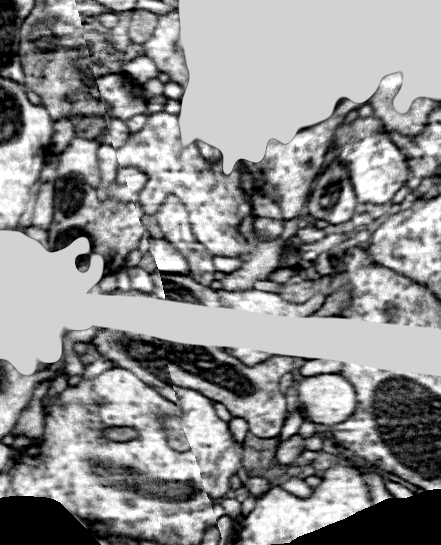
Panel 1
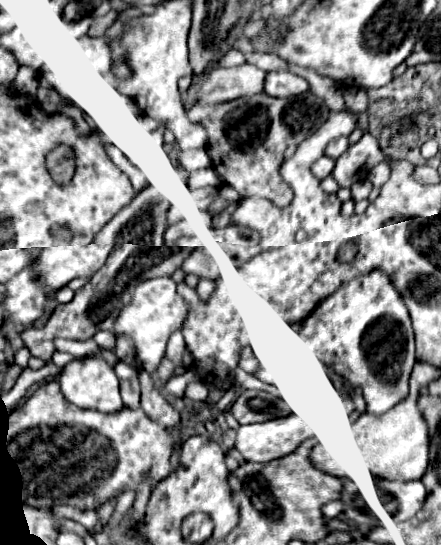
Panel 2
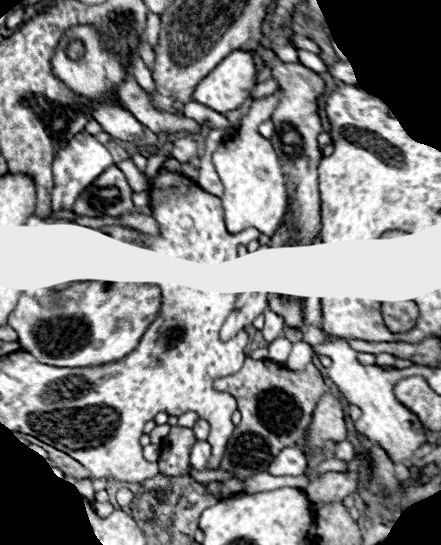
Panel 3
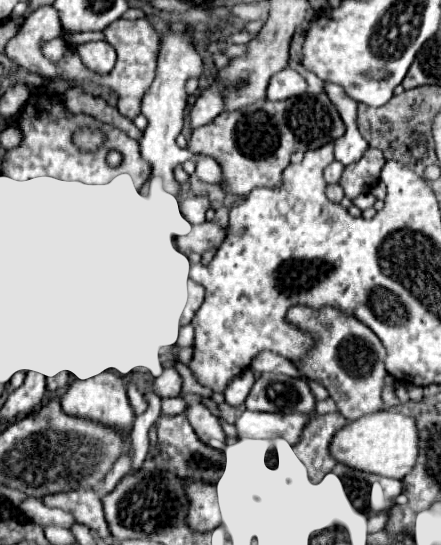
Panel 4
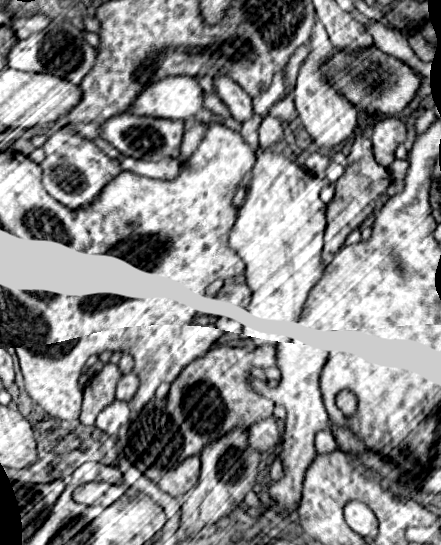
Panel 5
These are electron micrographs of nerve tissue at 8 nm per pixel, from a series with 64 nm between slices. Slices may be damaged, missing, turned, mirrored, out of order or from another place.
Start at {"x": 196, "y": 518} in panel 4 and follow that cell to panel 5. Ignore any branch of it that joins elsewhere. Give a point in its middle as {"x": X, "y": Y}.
{"x": 214, "y": 6}

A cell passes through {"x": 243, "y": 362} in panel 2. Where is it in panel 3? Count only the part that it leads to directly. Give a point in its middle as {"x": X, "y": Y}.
{"x": 145, "y": 224}

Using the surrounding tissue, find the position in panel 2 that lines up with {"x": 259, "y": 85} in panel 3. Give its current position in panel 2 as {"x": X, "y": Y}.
{"x": 75, "y": 362}

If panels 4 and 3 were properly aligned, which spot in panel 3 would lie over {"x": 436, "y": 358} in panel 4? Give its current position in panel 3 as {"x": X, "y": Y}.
{"x": 1, "y": 384}

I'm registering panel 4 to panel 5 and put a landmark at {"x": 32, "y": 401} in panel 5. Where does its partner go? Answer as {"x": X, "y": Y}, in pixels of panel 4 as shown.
{"x": 430, "y": 178}

